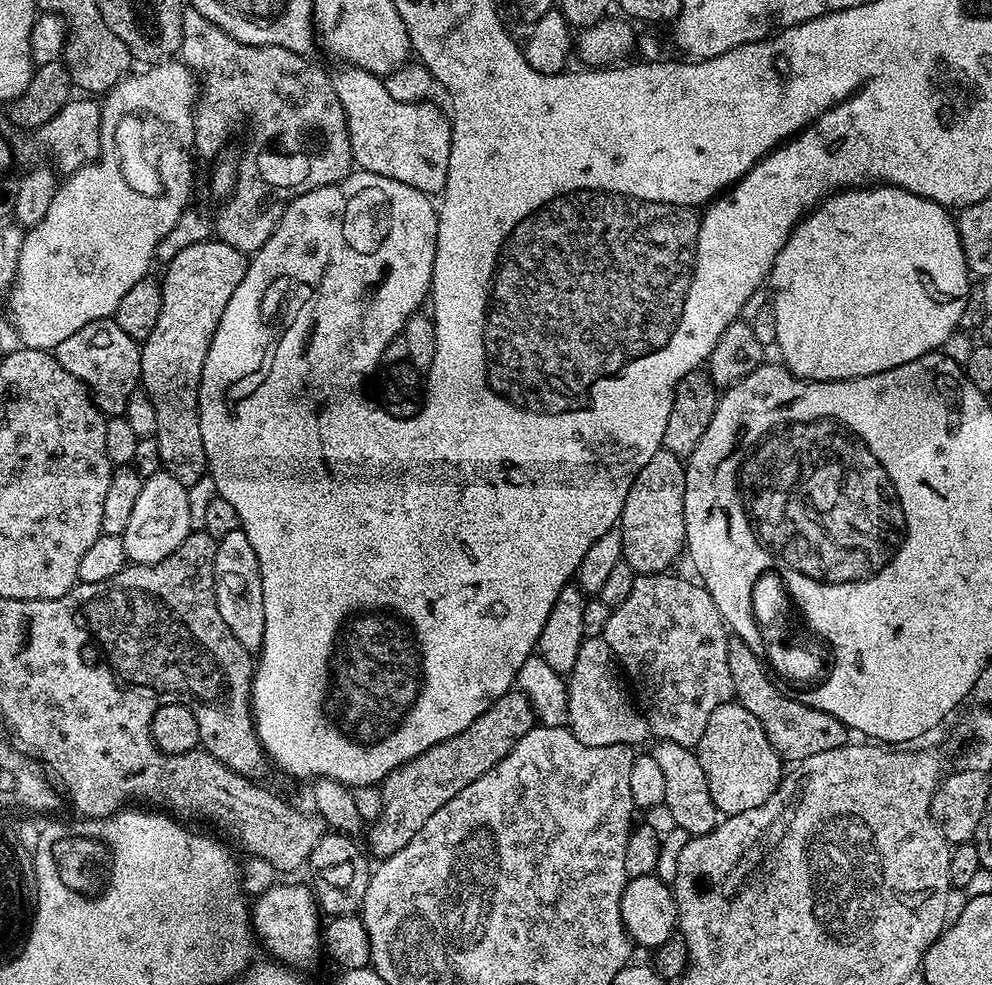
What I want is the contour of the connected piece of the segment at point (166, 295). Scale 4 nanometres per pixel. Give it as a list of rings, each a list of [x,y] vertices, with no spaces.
[[[215,238],[199,240],[182,249],[174,259],[167,261],[162,281],[162,314],[158,314],[158,326],[142,341],[140,350],[140,384],[144,395],[150,398],[156,415],[156,435],[154,437],[160,451],[163,471],[169,472],[184,488],[194,486],[198,478],[208,472],[208,459],[204,453],[200,430],[200,374],[208,353],[208,343],[216,332],[218,322],[226,310],[226,302],[238,290],[238,282],[248,269],[249,257],[234,250],[226,242]]]

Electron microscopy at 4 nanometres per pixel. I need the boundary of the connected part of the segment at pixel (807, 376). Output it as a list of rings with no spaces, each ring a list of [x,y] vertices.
[[[865,186],[841,190],[820,201],[796,225],[796,229],[789,234],[787,242],[782,246],[780,258],[772,267],[770,306],[776,319],[775,347],[780,348],[779,359],[792,375],[799,376],[801,380],[853,380],[897,368],[906,362],[914,362],[927,352],[940,350],[943,343],[957,331],[959,315],[962,314],[964,302],[970,295],[968,280],[970,281],[968,263],[960,245],[956,220],[949,209],[930,198],[910,194],[904,188]]]

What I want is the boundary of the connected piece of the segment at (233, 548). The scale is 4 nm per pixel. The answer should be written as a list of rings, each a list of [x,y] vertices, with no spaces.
[[[241,527],[216,540],[216,553],[212,563],[212,590],[218,614],[222,614],[222,622],[226,622],[230,634],[234,634],[234,638],[238,638],[238,642],[242,642],[242,646],[250,654],[259,653],[266,630],[260,563]]]

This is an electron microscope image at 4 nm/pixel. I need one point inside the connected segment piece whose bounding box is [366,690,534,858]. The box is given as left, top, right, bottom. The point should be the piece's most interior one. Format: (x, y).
(420, 787)

